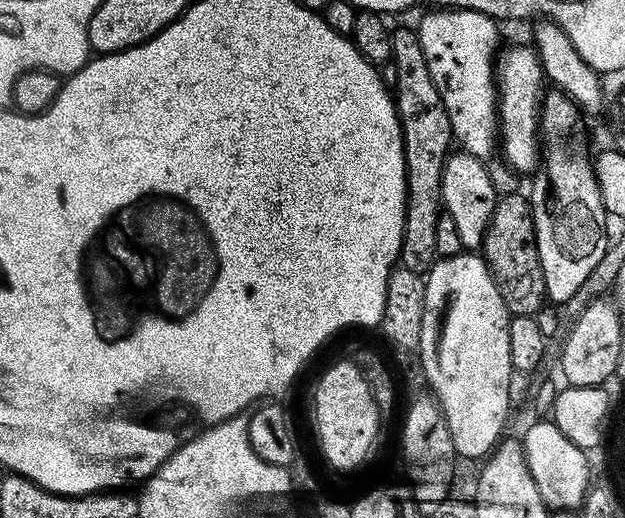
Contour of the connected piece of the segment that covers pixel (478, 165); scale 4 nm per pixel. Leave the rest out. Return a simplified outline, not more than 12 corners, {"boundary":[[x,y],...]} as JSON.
{"boundary":[[473,154],[444,161],[440,200],[457,240],[483,247],[498,192]]}

